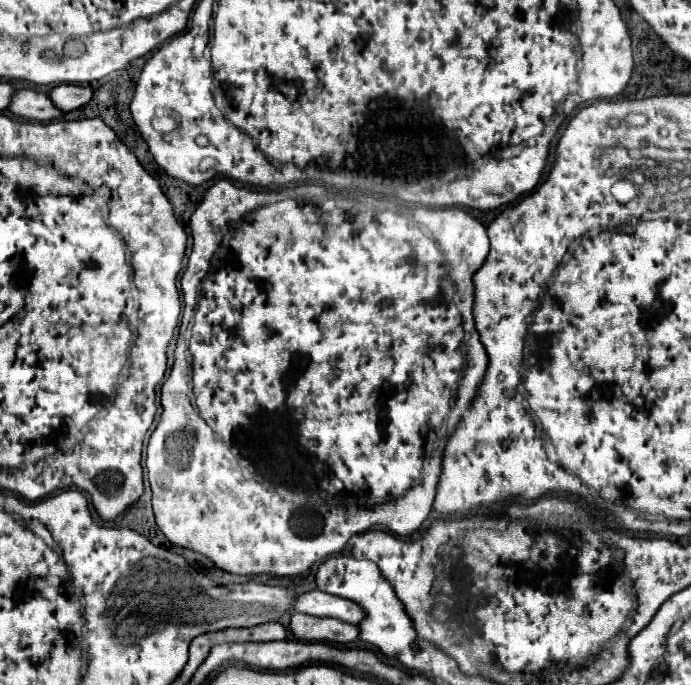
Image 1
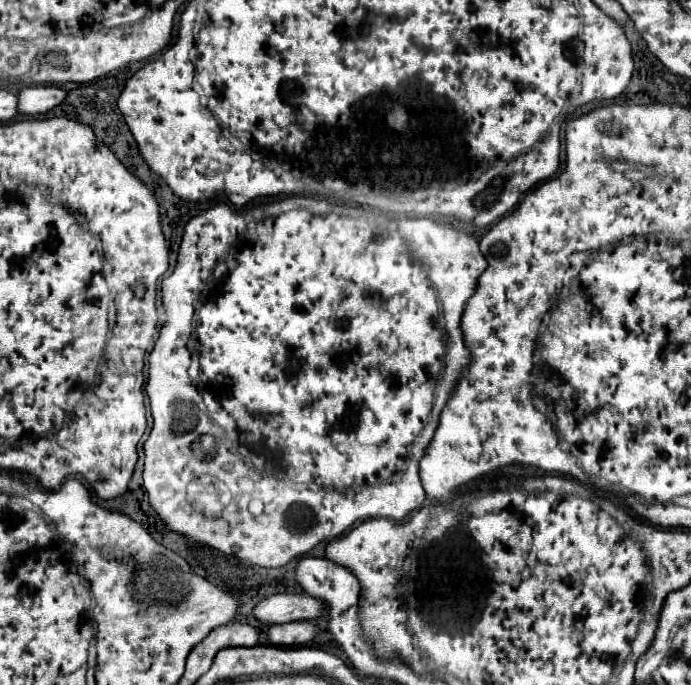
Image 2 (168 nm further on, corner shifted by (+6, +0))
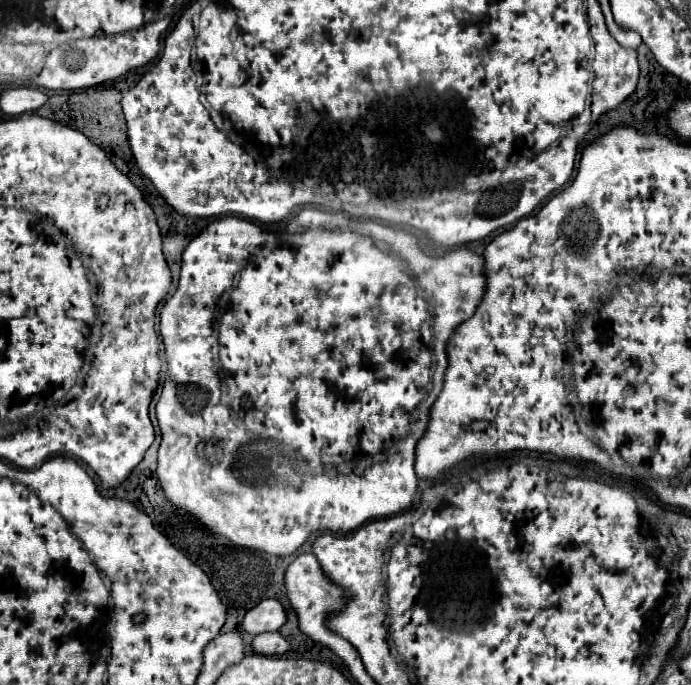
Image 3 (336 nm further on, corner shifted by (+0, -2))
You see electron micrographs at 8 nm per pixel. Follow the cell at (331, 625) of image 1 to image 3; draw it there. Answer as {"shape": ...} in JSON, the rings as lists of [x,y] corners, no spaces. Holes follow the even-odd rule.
{"shape":[[[260,633],[252,639],[252,649],[258,655],[274,657],[274,655],[284,655],[290,649],[290,645],[280,633]]]}

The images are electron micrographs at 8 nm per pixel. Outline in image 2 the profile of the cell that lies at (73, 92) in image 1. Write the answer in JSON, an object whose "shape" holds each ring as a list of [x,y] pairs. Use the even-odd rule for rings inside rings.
{"shape":[[[38,85],[38,87],[26,87],[18,95],[18,109],[26,115],[40,115],[48,113],[56,105],[60,105],[66,99],[66,91],[54,85]]]}

